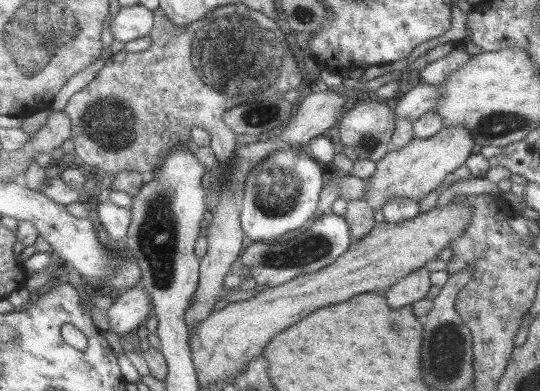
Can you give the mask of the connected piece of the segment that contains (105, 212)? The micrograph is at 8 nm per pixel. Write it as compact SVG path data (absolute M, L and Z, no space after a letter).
M106 196L98 203L97 210L104 228L108 231L110 238L117 243L128 238L131 225L134 221L133 209L125 208L112 201Z

